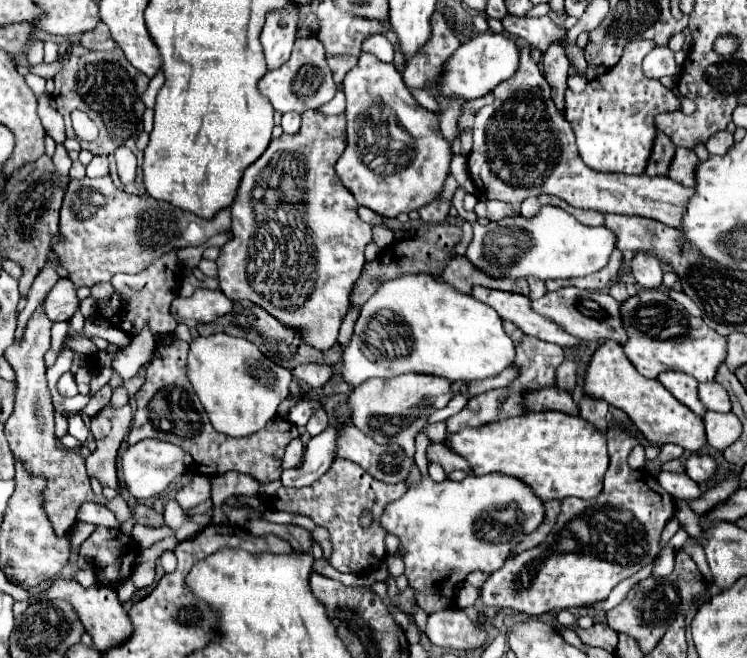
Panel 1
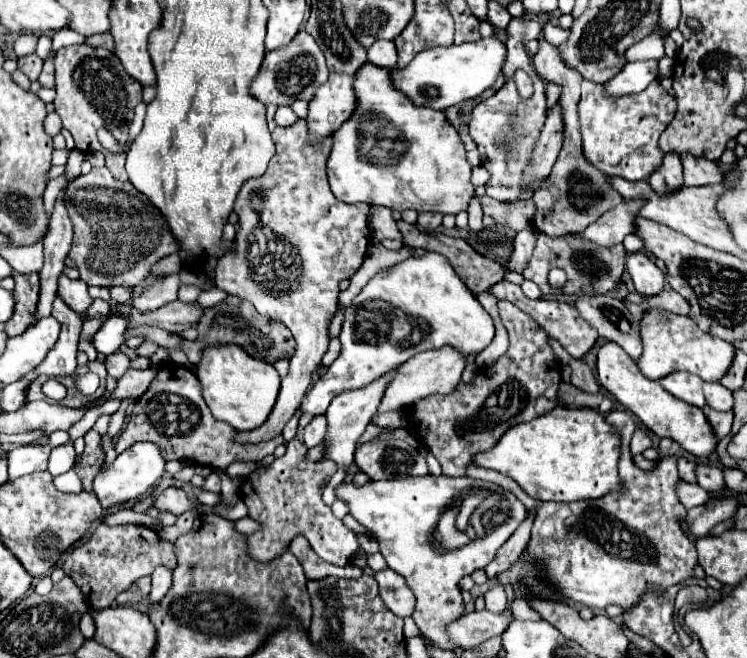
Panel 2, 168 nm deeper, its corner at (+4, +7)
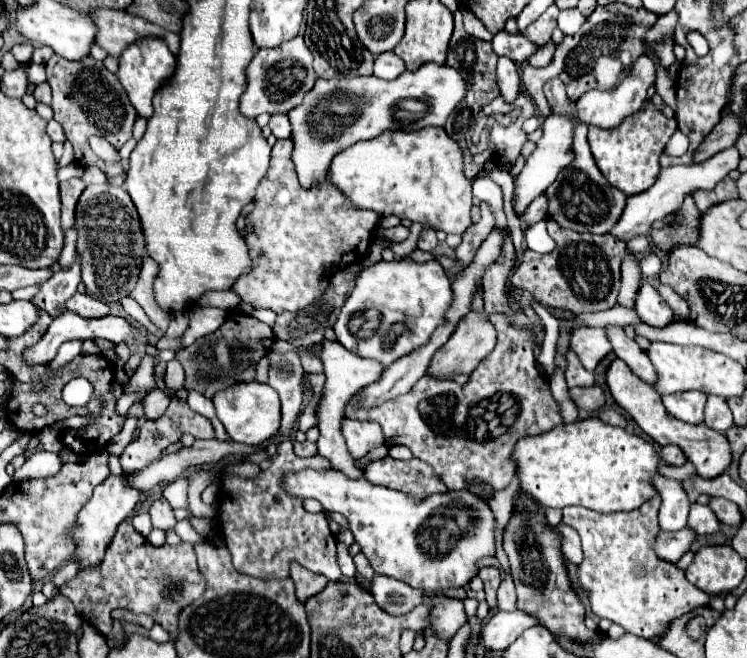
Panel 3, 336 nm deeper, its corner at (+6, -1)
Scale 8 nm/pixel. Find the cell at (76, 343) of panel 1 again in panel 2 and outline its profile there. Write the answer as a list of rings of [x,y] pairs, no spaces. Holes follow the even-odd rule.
[[[124,304],[120,306],[112,318],[108,322],[104,322],[104,326],[94,334],[94,348],[104,354],[104,356],[110,356],[114,352],[120,350],[122,342],[124,342],[124,332],[126,332],[126,312],[130,310],[132,306],[130,304]]]

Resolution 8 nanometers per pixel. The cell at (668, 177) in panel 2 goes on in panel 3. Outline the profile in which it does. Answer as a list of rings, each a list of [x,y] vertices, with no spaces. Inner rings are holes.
[[[684,196],[684,202],[680,206],[680,210],[676,210],[672,214],[674,222],[664,226],[664,228],[656,228],[650,232],[652,240],[656,242],[658,248],[662,250],[670,250],[672,246],[680,246],[680,244],[696,244],[696,226],[698,226],[698,208],[694,206],[692,196]]]

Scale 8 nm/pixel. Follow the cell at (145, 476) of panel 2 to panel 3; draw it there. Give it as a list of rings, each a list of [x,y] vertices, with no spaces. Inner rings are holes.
[[[110,474],[108,480],[104,480],[104,484],[98,484],[94,488],[92,500],[80,510],[78,528],[74,532],[74,542],[76,542],[76,554],[74,554],[74,558],[82,560],[82,568],[96,566],[96,564],[102,562],[104,550],[106,550],[108,542],[112,540],[118,524],[122,520],[126,520],[134,512],[136,504],[140,502],[140,496],[142,496],[142,492],[136,492],[128,484],[128,476],[126,474],[118,474],[118,476]]]

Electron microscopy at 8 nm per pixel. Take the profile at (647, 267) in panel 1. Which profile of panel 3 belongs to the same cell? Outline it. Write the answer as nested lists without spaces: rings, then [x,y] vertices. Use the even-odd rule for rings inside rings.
[[[642,280],[640,292],[636,294],[636,312],[642,318],[642,322],[650,326],[666,326],[674,320],[672,308],[662,300],[658,290],[648,282]]]

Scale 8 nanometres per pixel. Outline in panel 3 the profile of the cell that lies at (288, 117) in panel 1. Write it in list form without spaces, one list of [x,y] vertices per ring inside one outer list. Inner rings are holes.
[[[274,114],[270,118],[270,130],[276,138],[290,138],[292,136],[292,126],[288,124],[288,116],[286,114]]]

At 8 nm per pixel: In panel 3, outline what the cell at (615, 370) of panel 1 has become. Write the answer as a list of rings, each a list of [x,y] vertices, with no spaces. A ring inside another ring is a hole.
[[[620,358],[612,360],[612,364],[606,370],[606,386],[610,388],[614,400],[632,416],[632,420],[660,446],[676,444],[682,448],[686,458],[694,464],[696,472],[702,478],[714,478],[726,472],[730,464],[730,444],[722,432],[716,432],[708,428],[706,424],[688,424],[682,420],[676,420],[672,414],[666,412],[660,394],[646,382],[642,382]]]

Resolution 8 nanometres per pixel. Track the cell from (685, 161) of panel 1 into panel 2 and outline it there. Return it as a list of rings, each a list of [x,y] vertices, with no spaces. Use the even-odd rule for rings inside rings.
[[[680,156],[684,164],[684,184],[686,186],[706,186],[720,184],[724,180],[724,170],[710,160],[698,160],[694,156]]]

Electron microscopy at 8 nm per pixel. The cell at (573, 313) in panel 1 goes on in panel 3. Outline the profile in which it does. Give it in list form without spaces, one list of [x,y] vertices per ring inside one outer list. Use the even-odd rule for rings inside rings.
[[[606,326],[606,336],[608,340],[612,342],[612,348],[614,348],[614,354],[618,358],[622,358],[628,368],[644,382],[648,384],[654,384],[656,380],[656,370],[650,362],[650,358],[646,356],[646,352],[632,340],[624,334],[624,330],[620,326]]]

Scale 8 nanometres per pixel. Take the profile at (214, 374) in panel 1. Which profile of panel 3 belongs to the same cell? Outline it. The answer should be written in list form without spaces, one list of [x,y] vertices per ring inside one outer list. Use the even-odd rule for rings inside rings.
[[[248,382],[248,384],[232,384],[224,388],[224,392],[216,392],[216,398],[212,398],[216,416],[224,424],[228,436],[232,436],[234,442],[242,444],[262,444],[278,434],[280,428],[280,400],[276,396],[276,390],[272,390],[268,384],[260,382]]]

